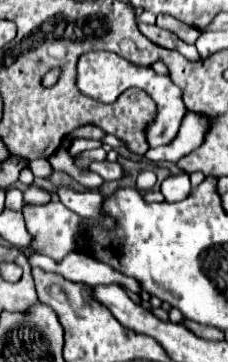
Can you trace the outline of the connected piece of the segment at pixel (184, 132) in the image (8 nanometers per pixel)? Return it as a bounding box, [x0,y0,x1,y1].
[146,112,210,162]

